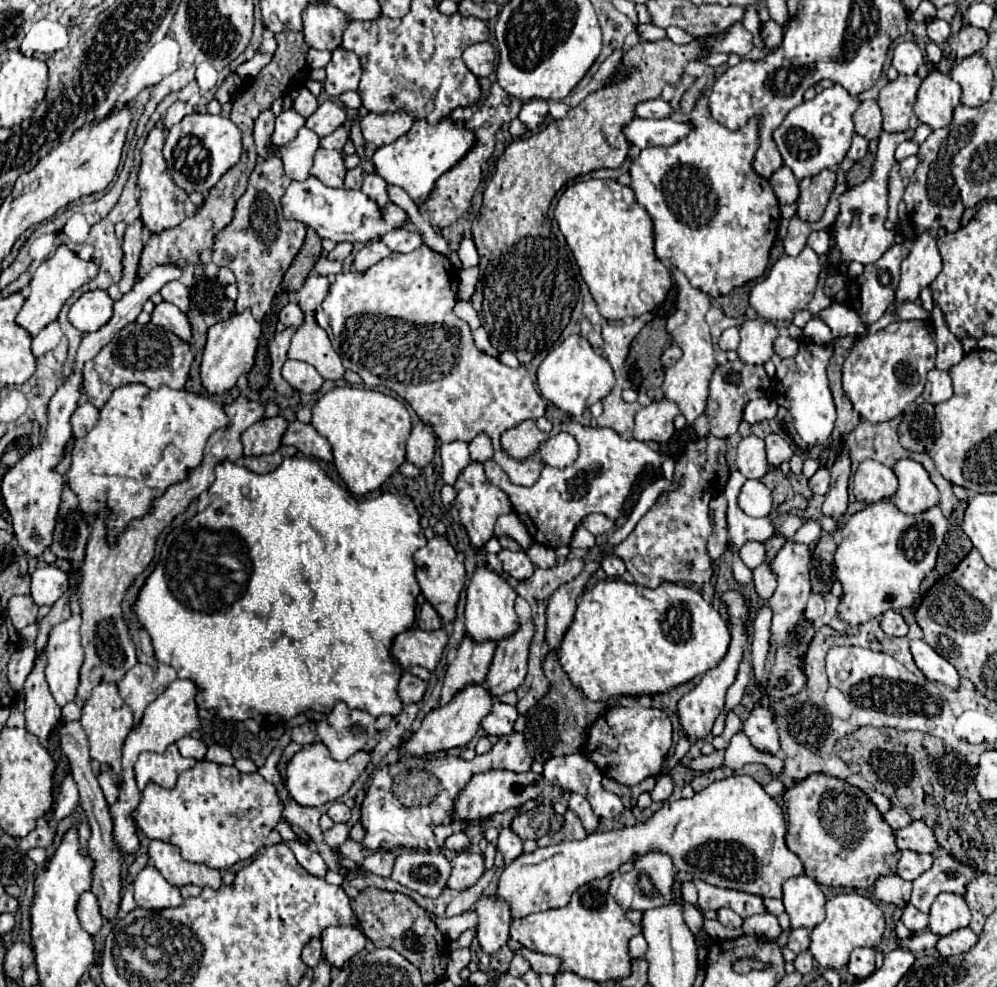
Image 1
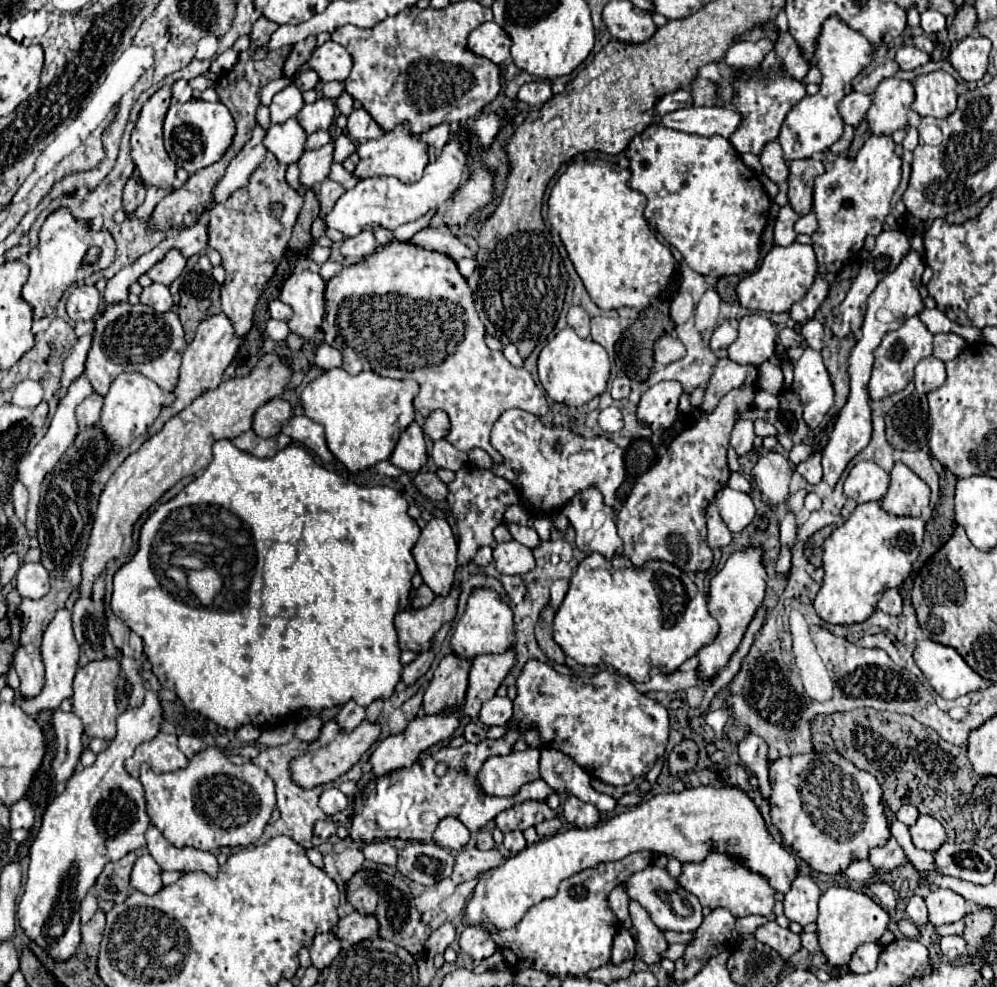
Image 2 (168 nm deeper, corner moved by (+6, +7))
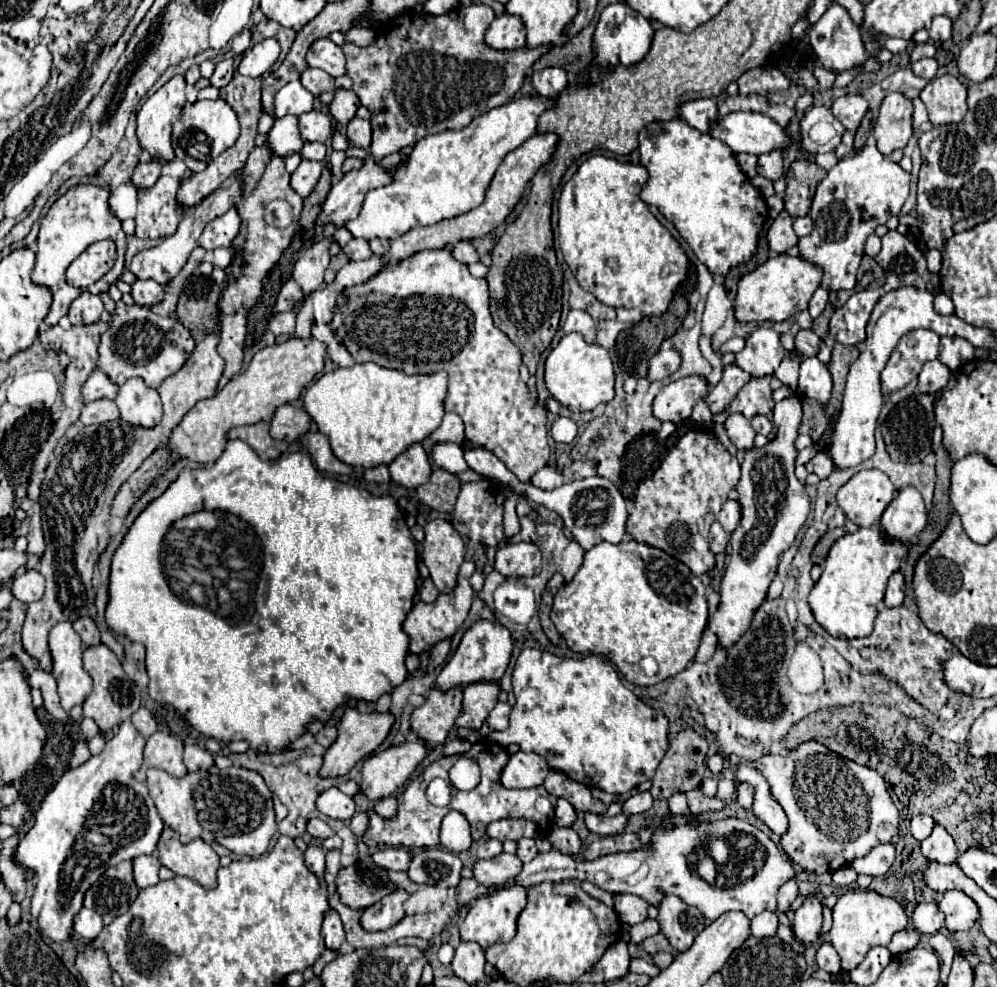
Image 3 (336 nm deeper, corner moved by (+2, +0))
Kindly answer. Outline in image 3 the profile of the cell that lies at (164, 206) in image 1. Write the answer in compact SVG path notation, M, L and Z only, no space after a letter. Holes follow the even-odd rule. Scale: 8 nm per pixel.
M175 75L169 83L165 83L155 95L151 95L143 107L137 113L137 137L141 143L141 149L151 155L151 159L157 159L161 163L173 161L173 149L171 149L171 127L179 119L181 109L185 105L185 77Z

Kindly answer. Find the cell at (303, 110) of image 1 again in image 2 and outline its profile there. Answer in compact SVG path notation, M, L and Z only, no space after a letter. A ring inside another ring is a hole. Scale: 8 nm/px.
M305 70L305 72L301 72L299 76L295 76L293 82L297 84L297 88L299 88L301 92L305 92L305 90L317 86L317 82L319 82L319 74L317 74L315 70Z

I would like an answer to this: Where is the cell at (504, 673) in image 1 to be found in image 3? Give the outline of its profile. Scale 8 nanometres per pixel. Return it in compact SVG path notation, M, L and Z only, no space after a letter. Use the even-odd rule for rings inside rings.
M481 681L481 685L467 685L463 693L463 711L457 719L457 727L479 729L497 703L499 683Z

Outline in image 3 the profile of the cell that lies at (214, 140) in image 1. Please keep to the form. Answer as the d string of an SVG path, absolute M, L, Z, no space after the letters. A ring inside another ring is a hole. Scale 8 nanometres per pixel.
M223 99L217 101L195 101L183 107L181 119L173 125L173 151L175 157L185 161L191 171L203 171L211 161L215 161L225 149L229 149L239 137L237 115Z

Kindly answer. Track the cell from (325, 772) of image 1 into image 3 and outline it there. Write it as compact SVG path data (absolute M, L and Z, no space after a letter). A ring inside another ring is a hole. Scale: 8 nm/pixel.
M347 709L337 725L337 739L335 743L325 751L323 755L323 765L319 769L319 777L341 777L351 771L351 767L371 755L389 735L389 729L393 725L393 715L391 713L359 713L355 709Z

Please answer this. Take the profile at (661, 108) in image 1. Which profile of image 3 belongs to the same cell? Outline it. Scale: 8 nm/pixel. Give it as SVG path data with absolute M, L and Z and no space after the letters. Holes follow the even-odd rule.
M693 99L693 101L685 101L677 107L677 117L705 133L709 123L715 121L719 117L719 113L717 113L715 99Z

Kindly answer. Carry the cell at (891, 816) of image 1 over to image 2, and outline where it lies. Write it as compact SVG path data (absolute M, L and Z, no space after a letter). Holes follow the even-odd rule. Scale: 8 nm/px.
M905 804L905 806L901 806L901 808L899 808L899 812L897 812L897 820L899 820L899 822L903 822L905 826L911 826L911 824L915 824L917 816L919 816L919 810L917 810L915 806L911 806L911 804Z

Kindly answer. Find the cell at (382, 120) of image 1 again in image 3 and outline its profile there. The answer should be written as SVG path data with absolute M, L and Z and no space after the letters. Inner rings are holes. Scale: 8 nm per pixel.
M353 117L347 125L347 137L349 137L351 145L367 151L371 147L371 123L367 119Z

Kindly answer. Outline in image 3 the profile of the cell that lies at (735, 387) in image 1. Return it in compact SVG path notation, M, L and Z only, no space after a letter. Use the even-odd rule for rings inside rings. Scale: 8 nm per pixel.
M727 365L723 369L723 377L721 381L715 385L715 389L709 391L709 395L705 397L709 409L713 413L719 413L723 407L727 407L727 403L739 393L739 389L751 379L749 373L745 373L743 369L739 369L737 365Z

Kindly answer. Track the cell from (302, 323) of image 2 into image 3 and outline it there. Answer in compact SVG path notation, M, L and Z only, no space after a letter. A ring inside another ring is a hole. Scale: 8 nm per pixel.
M289 279L277 297L277 311L295 311L295 307L305 299L299 283L295 279Z

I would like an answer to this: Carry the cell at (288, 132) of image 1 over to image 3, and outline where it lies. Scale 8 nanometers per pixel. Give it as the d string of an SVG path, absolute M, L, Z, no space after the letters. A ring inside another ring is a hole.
M291 81L281 87L275 95L275 117L303 115L313 109L313 95L301 85L301 81Z

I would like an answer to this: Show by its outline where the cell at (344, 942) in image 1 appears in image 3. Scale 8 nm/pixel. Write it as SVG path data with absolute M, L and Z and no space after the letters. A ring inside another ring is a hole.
M397 889L395 893L383 897L379 903L367 907L361 915L361 927L373 933L397 925L403 919L403 901L407 897L409 895L403 889Z

